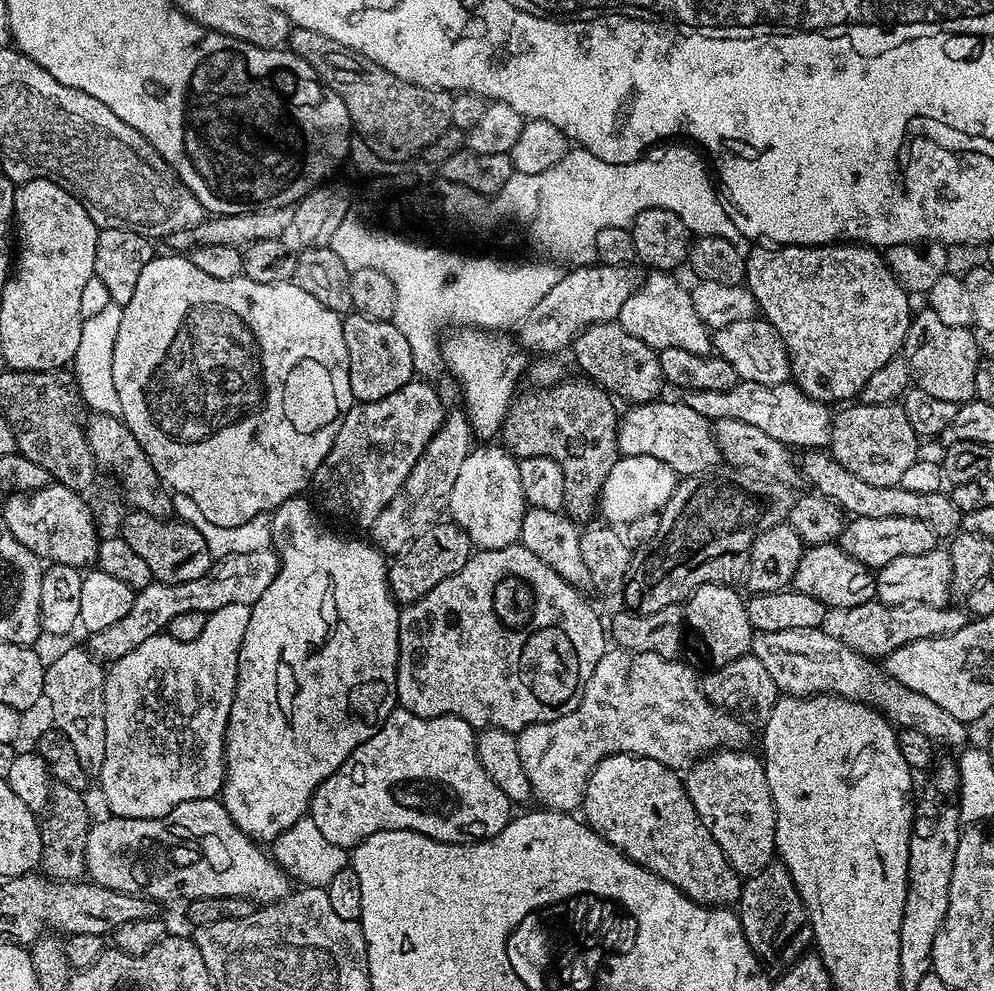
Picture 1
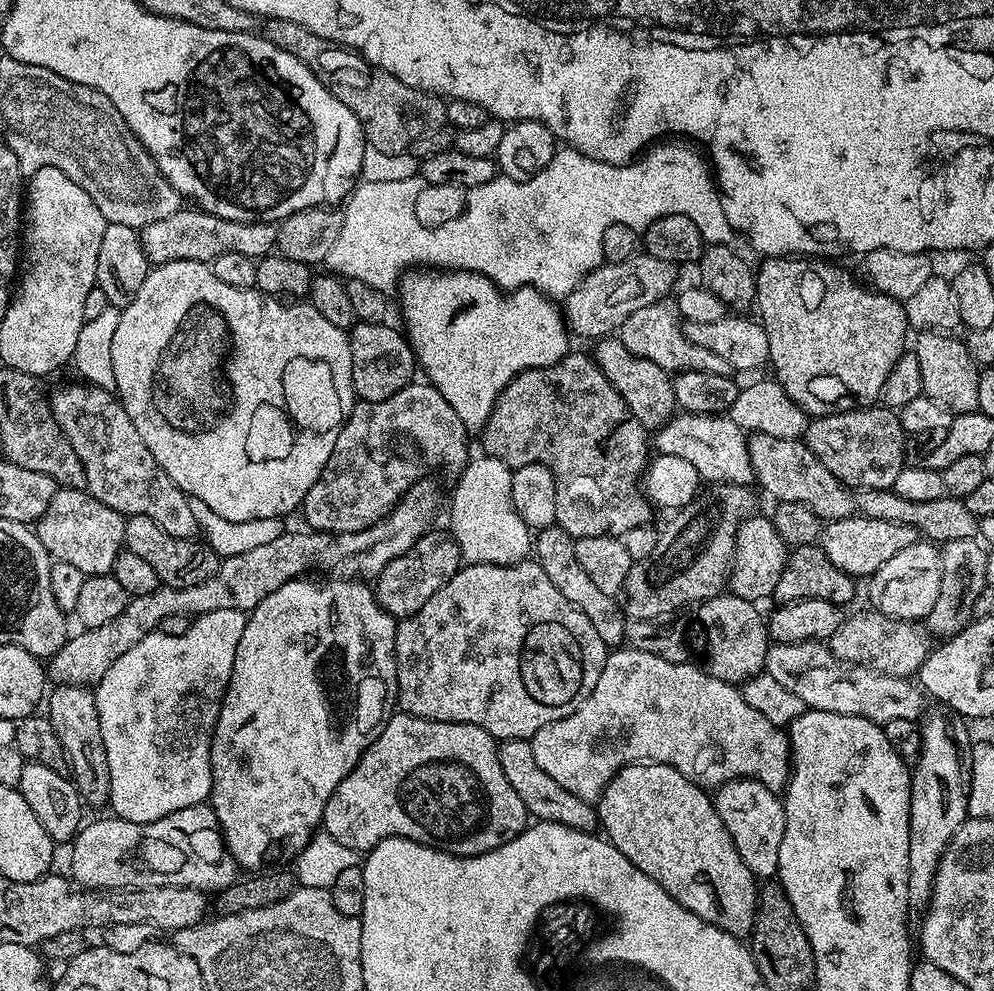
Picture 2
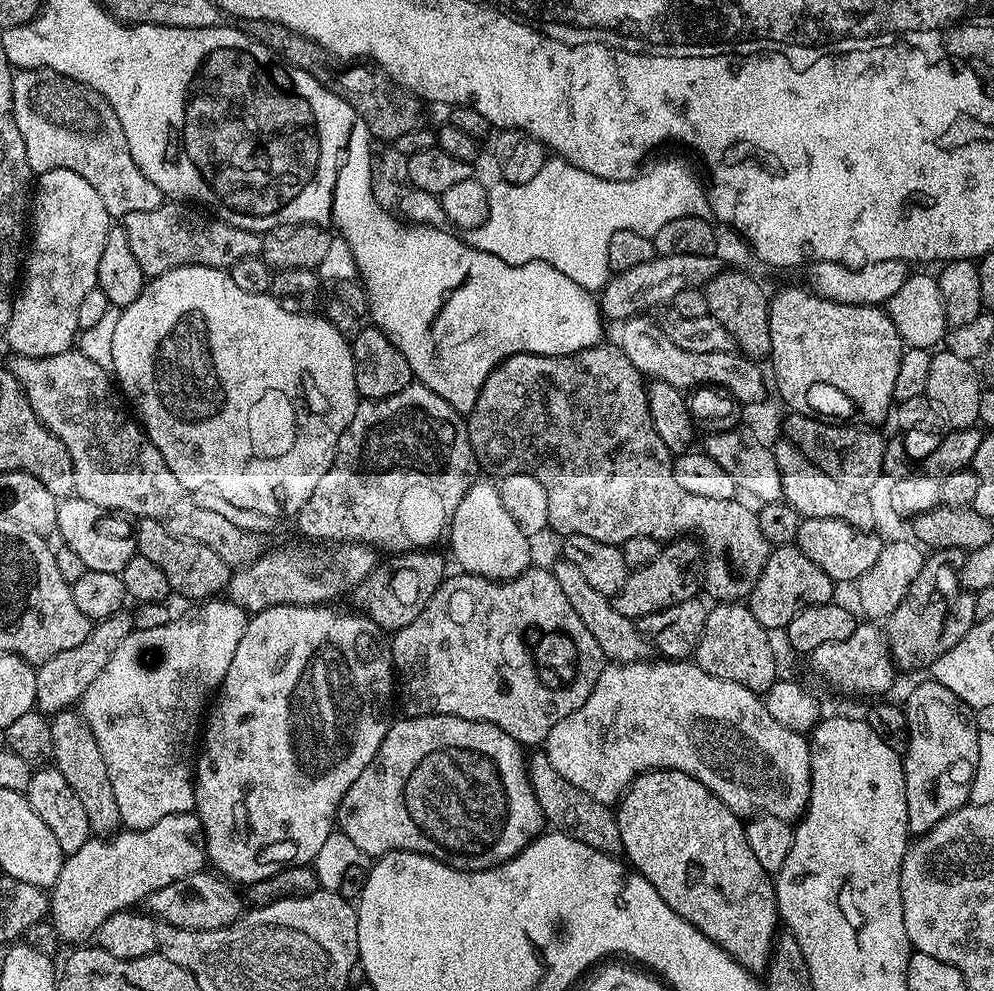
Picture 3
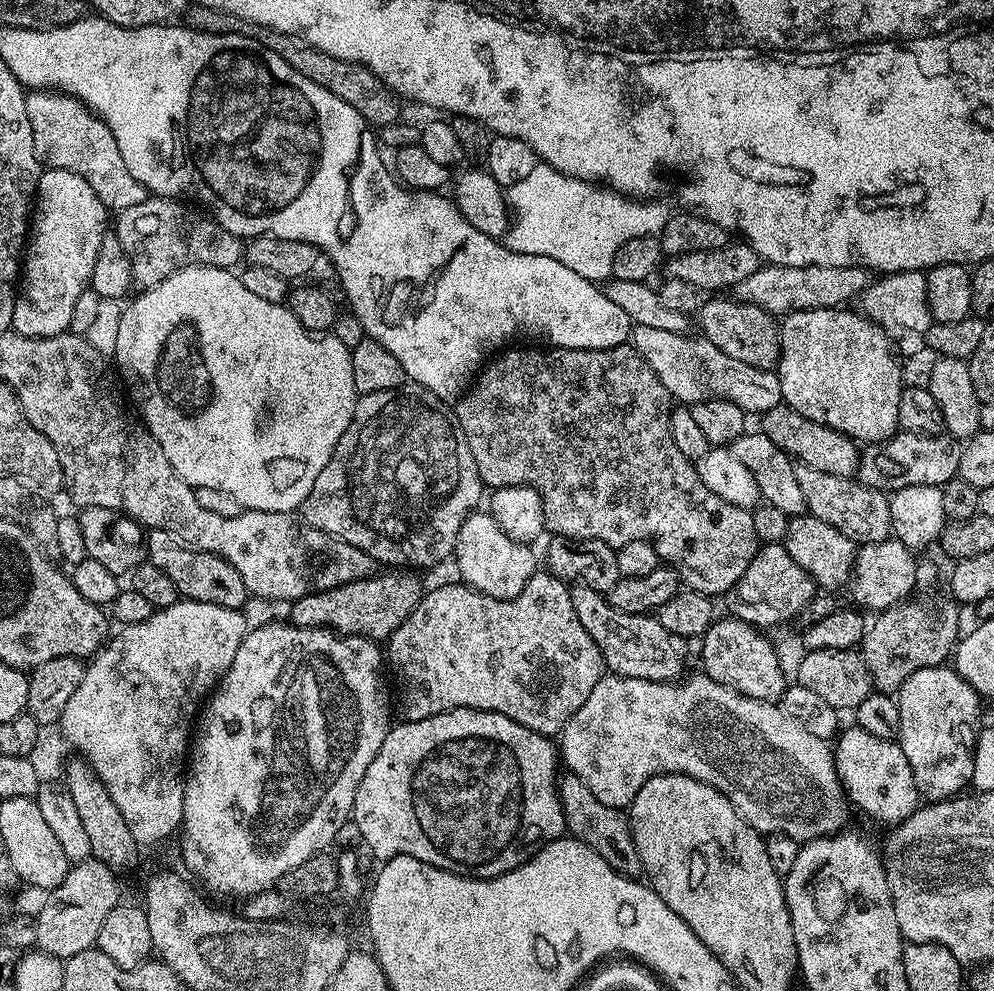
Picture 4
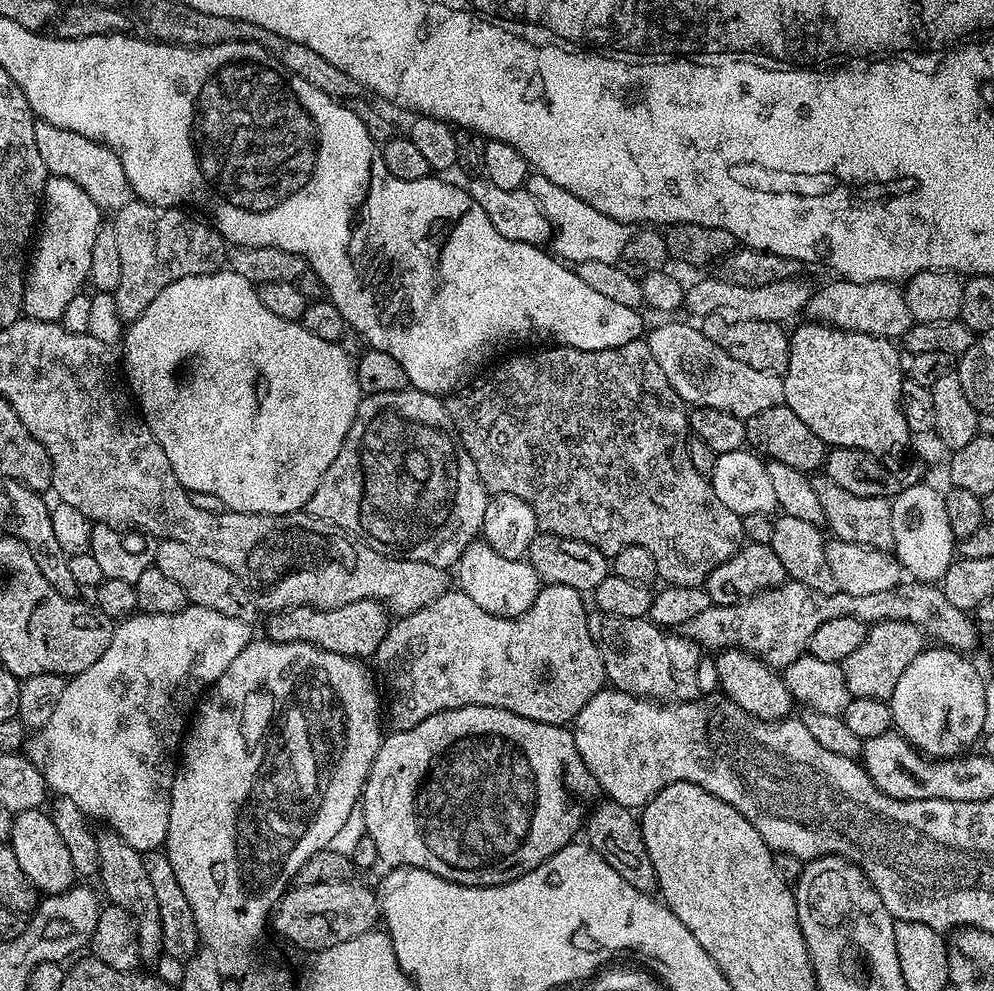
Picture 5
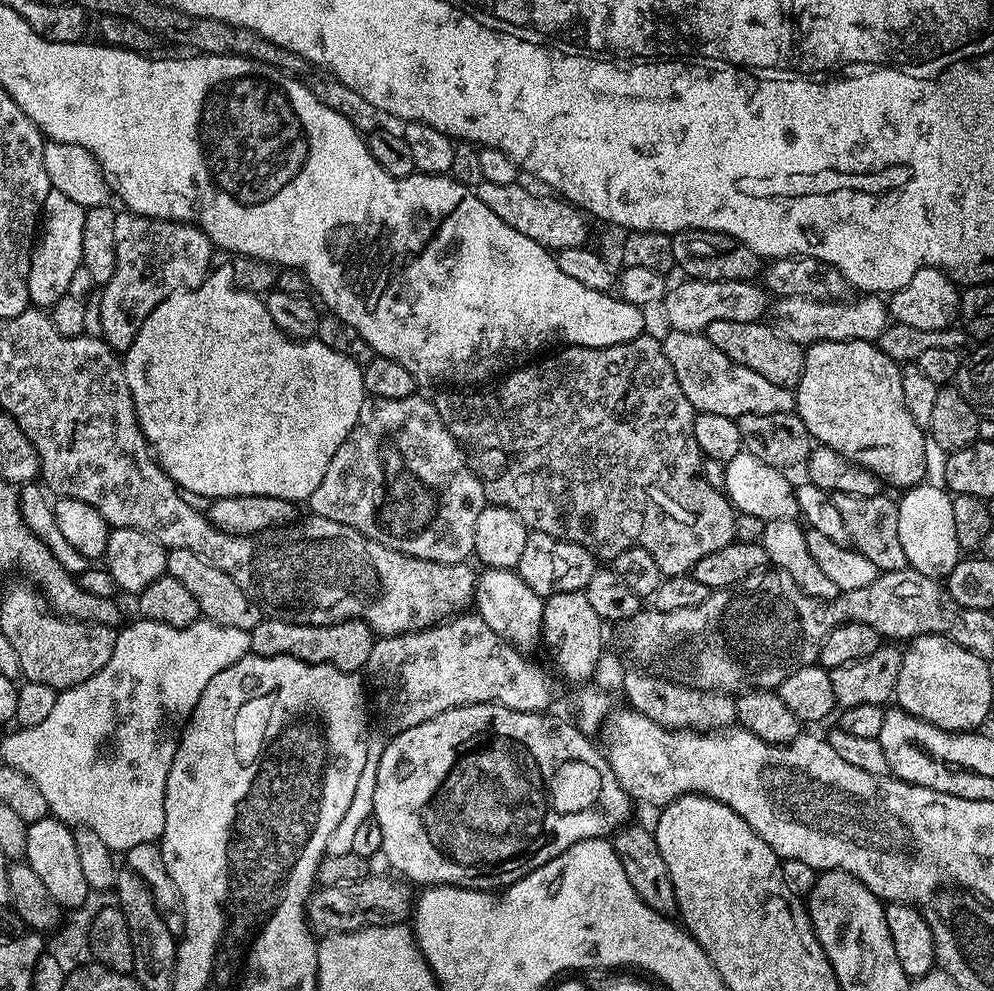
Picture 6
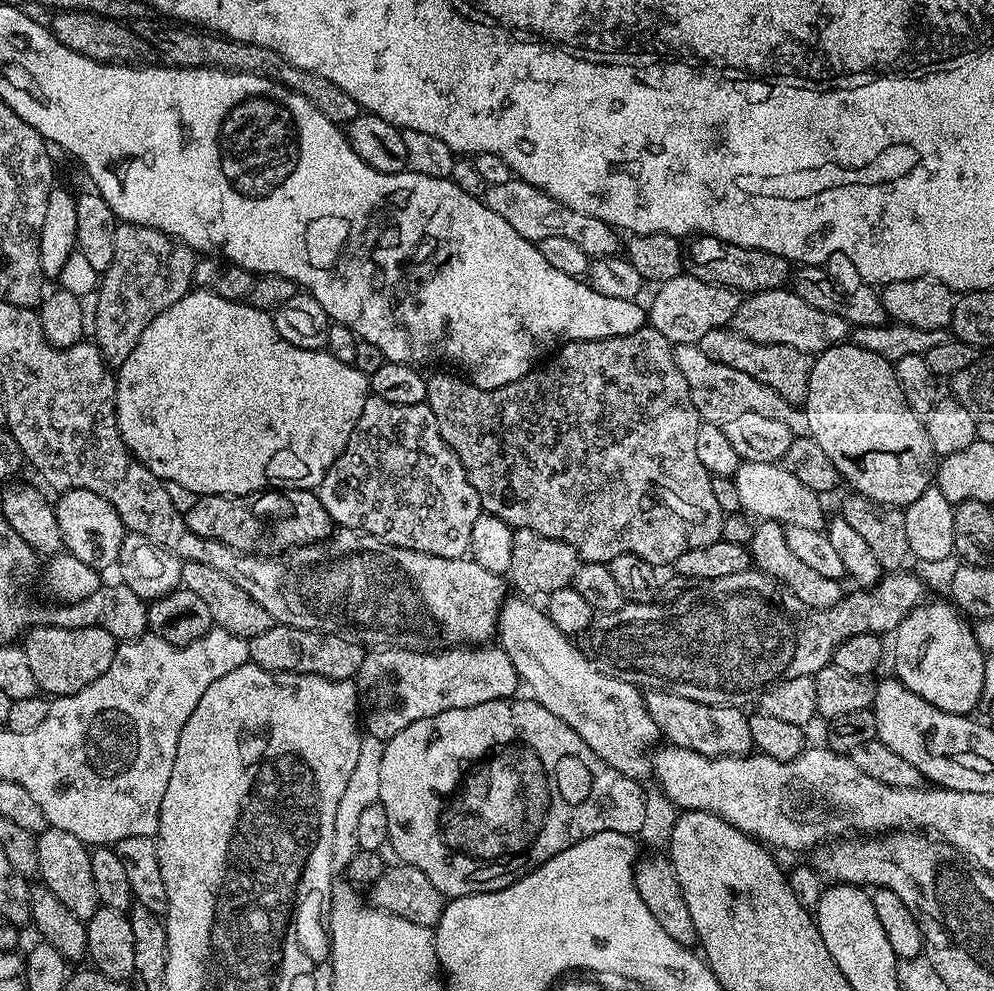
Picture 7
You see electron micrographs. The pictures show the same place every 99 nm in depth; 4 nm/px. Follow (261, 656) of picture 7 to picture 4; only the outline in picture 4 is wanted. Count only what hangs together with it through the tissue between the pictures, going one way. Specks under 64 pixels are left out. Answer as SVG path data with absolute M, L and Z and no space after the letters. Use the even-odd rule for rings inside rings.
M384 570L381 576L373 574L365 580L355 580L342 586L334 586L330 590L311 592L287 605L287 619L296 628L330 628L342 636L364 636L367 640L384 642L394 634L394 630L398 630L398 626L402 626L402 622L406 622L406 618L410 618L410 614L424 597L426 585L416 576L419 575L412 570Z

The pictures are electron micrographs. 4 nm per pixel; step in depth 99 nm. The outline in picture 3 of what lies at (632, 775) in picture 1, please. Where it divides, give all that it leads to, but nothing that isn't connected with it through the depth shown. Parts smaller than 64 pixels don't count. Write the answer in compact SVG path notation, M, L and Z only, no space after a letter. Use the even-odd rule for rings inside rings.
M657 768L650 772L643 772L620 797L614 811L618 822L618 834L622 834L624 843L622 852L627 863L640 875L645 876L650 882L650 886L654 886L654 890L658 890L658 894L662 894L662 902L666 902L666 906L670 906L670 910L674 910L682 918L686 918L686 922L690 922L698 931L706 934L706 938L710 938L710 942L714 942L722 950L726 950L726 954L733 956L748 972L763 973L764 969L768 967L772 945L778 935L776 885L770 873L762 870L758 858L754 858L754 850L750 850L750 842L746 842L745 821L732 812L730 806L726 806L726 802L722 802L710 789L702 786L702 782L698 782L692 776L687 776L684 772L676 771L675 768Z

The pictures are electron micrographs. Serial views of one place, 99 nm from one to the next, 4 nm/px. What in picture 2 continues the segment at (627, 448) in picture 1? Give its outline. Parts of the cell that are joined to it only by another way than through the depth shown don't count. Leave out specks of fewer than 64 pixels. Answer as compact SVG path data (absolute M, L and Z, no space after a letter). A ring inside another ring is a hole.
M680 412L654 432L654 448L661 456L683 458L698 470L701 481L751 485L754 477L748 457L748 436L727 414L703 416Z

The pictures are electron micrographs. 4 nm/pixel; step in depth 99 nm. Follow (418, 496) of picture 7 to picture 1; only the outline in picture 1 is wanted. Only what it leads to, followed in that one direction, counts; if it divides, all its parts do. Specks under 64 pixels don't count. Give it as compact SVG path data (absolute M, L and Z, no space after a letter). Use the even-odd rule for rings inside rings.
M413 379L412 383L394 390L394 394L386 394L386 398L381 400L353 403L338 430L338 438L334 438L334 446L330 446L330 454L326 454L322 466L318 466L310 485L311 491L316 491L315 499L319 507L325 513L328 511L330 515L349 520L352 524L371 526L394 494L398 494L402 482L406 482L410 470L414 470L414 462L418 462L422 450L426 450L430 438L434 438L446 415L446 407L440 401L439 394L420 380L423 379Z

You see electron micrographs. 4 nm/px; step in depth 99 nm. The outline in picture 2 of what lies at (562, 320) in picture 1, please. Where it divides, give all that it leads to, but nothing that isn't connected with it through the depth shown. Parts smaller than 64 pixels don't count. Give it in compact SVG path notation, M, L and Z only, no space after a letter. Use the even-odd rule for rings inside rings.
M637 254L626 258L626 262L617 264L601 264L590 275L585 276L579 286L563 301L562 315L569 333L573 337L581 336L589 342L611 337L620 329L622 322L626 322L626 318L634 314L634 310L661 303L667 297L664 295L677 287L676 272L677 265L662 262L662 258L647 254Z

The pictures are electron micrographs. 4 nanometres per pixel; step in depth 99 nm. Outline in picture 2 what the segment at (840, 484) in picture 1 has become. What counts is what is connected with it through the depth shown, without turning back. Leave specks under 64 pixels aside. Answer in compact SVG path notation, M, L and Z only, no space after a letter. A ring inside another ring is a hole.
M866 488L856 496L856 507L859 515L910 526L923 539L940 546L958 538L973 538L978 532L978 518L966 510L963 499L947 494L942 498L934 498L934 502L910 502L910 498L902 498L887 488Z

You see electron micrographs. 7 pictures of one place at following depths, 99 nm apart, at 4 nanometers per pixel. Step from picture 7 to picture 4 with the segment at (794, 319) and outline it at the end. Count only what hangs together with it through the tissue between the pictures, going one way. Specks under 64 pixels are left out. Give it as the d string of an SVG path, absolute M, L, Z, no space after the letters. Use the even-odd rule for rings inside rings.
M889 272L873 279L858 297L858 308L876 323L905 353L925 347L928 331L934 323L926 298L927 275L924 272Z

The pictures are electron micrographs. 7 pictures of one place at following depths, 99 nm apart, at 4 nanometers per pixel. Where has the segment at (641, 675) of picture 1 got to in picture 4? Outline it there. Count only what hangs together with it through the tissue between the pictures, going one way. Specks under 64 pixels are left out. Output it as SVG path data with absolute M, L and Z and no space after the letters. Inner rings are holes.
M703 674L690 676L680 683L663 684L604 675L558 737L563 767L565 764L571 775L582 778L590 786L590 794L611 808L627 809L651 776L682 775L714 786L761 834L789 836L801 842L837 835L847 825L850 801L836 772L833 745L812 737L775 703L746 698Z

